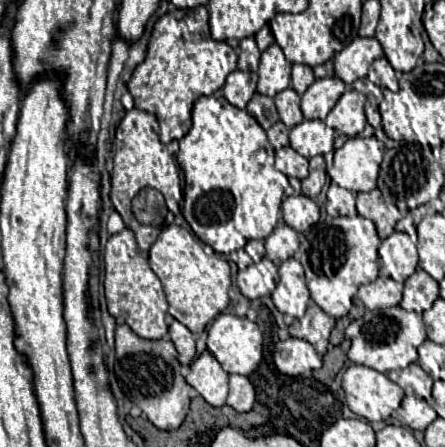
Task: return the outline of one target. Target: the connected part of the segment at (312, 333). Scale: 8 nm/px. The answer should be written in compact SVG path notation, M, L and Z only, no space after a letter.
M314 303L308 305L308 309L304 311L304 317L292 317L292 315L284 315L286 327L290 322L296 321L294 327L289 326L291 334L296 337L306 339L308 343L314 345L314 349L318 351L318 355L322 357L326 353L326 347L328 347L328 337L330 337L330 331L334 327L334 319L326 313L322 313L322 309Z

